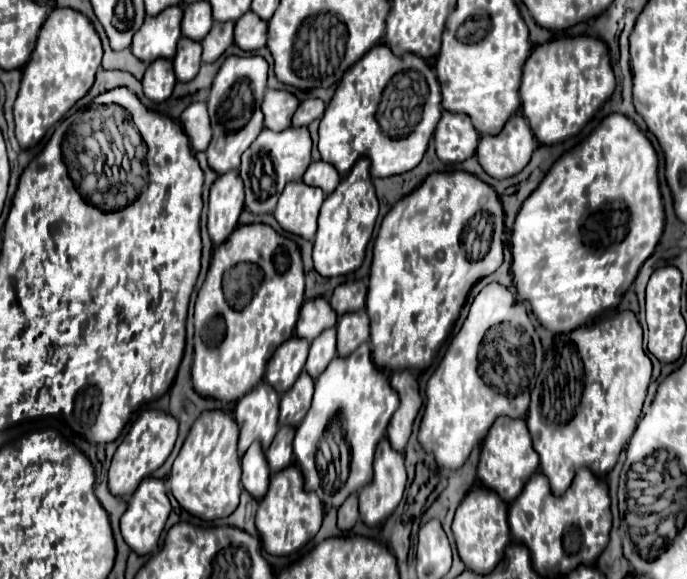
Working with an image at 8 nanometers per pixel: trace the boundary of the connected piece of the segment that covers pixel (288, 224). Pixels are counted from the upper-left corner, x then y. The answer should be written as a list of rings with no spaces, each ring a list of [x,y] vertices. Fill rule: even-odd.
[[[289,182],[279,196],[279,204],[273,216],[285,232],[297,234],[305,240],[313,240],[323,200],[323,190],[307,186],[305,182]]]

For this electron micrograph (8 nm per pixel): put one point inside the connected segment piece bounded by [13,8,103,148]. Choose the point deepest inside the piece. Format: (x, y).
(62, 68)

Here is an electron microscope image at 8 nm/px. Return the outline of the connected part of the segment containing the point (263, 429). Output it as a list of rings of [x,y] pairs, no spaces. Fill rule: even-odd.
[[[259,382],[259,386],[255,386],[255,390],[245,394],[235,406],[235,420],[239,424],[239,452],[245,454],[245,450],[255,440],[261,442],[263,450],[267,450],[273,436],[277,434],[277,418],[279,418],[279,396],[267,382]]]

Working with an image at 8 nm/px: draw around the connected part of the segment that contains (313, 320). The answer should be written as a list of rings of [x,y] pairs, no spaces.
[[[315,298],[303,304],[295,334],[299,338],[305,338],[307,342],[313,342],[323,330],[333,328],[335,324],[337,324],[337,314],[331,310],[329,302],[325,298]]]

